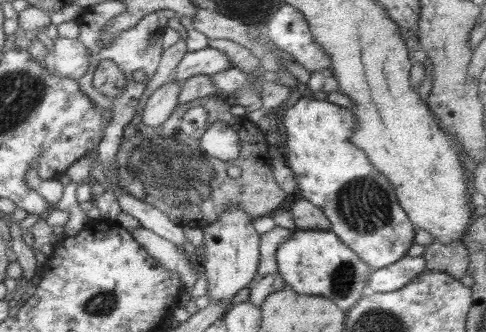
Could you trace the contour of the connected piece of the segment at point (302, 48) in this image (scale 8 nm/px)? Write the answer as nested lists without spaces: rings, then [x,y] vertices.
[[[284,4],[274,12],[264,29],[277,47],[292,55],[307,71],[331,68],[332,60],[313,37],[304,13],[291,4]]]

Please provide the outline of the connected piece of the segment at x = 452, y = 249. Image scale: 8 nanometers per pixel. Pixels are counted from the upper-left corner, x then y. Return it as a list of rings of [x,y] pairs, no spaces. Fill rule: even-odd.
[[[456,240],[452,244],[440,244],[435,241],[425,249],[423,256],[426,269],[447,272],[459,281],[466,276],[470,258],[462,241]]]

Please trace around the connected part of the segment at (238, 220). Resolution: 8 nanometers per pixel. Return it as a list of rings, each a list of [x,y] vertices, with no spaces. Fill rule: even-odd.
[[[232,208],[228,212],[222,212],[220,218],[204,228],[204,261],[202,273],[208,280],[207,294],[210,301],[218,301],[230,306],[230,299],[242,288],[246,288],[250,281],[257,275],[260,259],[260,235],[256,232],[254,220],[244,214],[240,208]]]

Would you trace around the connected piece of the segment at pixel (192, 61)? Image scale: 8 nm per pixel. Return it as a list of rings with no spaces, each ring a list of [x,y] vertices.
[[[208,46],[196,52],[187,52],[178,63],[172,80],[183,84],[191,76],[205,74],[210,77],[230,68],[231,65],[232,61],[226,53]]]

